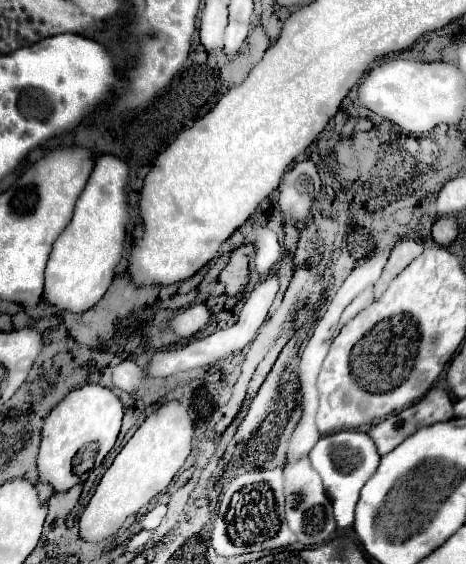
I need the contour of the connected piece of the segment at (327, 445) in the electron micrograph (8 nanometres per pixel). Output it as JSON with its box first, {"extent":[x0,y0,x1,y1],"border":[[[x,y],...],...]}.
{"extent":[309,430,379,528],"border":[[[355,430],[337,432],[331,436],[323,436],[311,450],[309,458],[313,462],[313,468],[323,478],[325,492],[331,498],[335,510],[337,528],[349,528],[353,524],[353,510],[359,500],[359,490],[379,466],[379,454],[373,440],[365,432],[355,432]]]}

